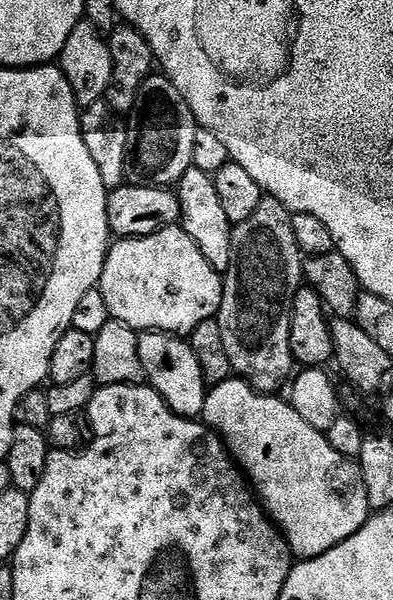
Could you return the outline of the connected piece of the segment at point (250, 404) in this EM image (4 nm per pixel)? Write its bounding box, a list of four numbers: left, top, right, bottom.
[206,378,370,558]

